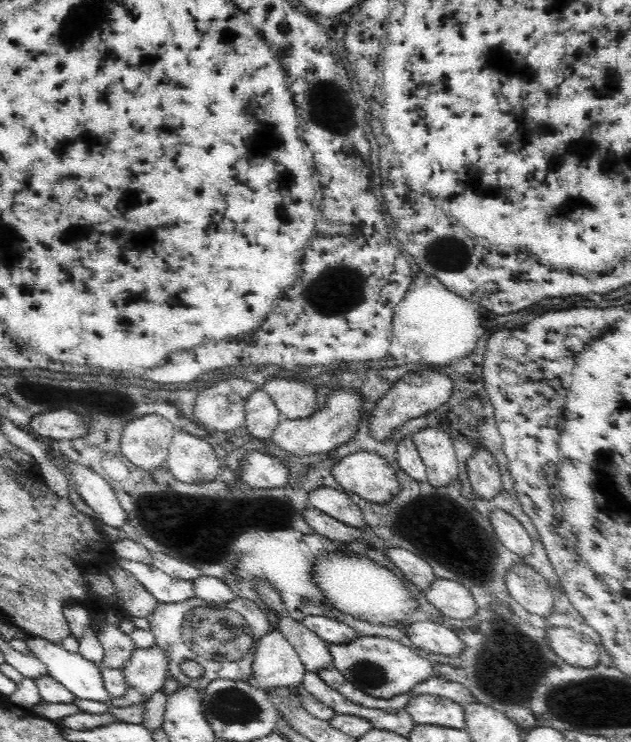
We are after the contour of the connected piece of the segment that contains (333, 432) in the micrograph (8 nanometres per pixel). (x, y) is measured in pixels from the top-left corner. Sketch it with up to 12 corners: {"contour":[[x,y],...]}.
{"contour":[[334,392],[310,418],[280,418],[270,441],[293,456],[330,453],[353,438],[359,394]]}

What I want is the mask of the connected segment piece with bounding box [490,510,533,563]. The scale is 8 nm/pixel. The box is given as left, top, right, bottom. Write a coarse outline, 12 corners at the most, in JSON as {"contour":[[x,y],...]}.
{"contour":[[502,510],[490,514],[494,536],[523,563],[533,540],[520,521]]}

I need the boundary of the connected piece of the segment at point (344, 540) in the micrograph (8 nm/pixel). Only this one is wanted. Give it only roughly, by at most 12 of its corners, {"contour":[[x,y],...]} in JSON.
{"contour":[[312,506],[302,517],[317,534],[348,545],[362,540],[352,528]]}

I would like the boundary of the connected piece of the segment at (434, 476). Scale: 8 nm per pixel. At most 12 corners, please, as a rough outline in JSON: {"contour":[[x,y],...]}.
{"contour":[[424,427],[410,437],[430,485],[459,480],[446,431]]}

